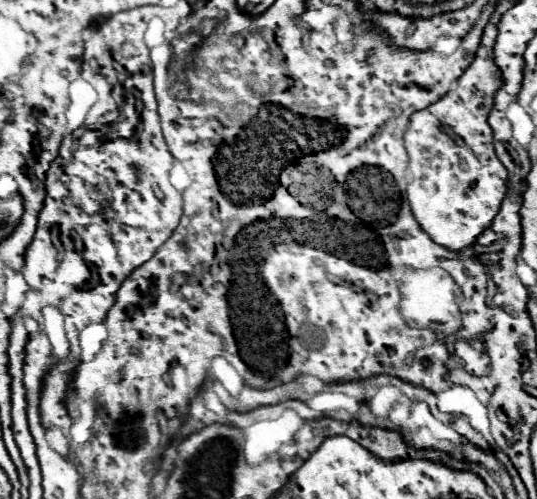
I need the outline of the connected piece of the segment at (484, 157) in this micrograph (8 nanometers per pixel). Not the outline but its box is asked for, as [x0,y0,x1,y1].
[405,27,507,251]

